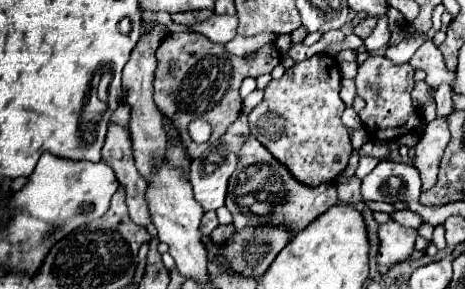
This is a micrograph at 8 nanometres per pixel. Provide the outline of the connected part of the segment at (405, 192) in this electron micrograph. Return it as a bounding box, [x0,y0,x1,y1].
[362,161,438,223]

